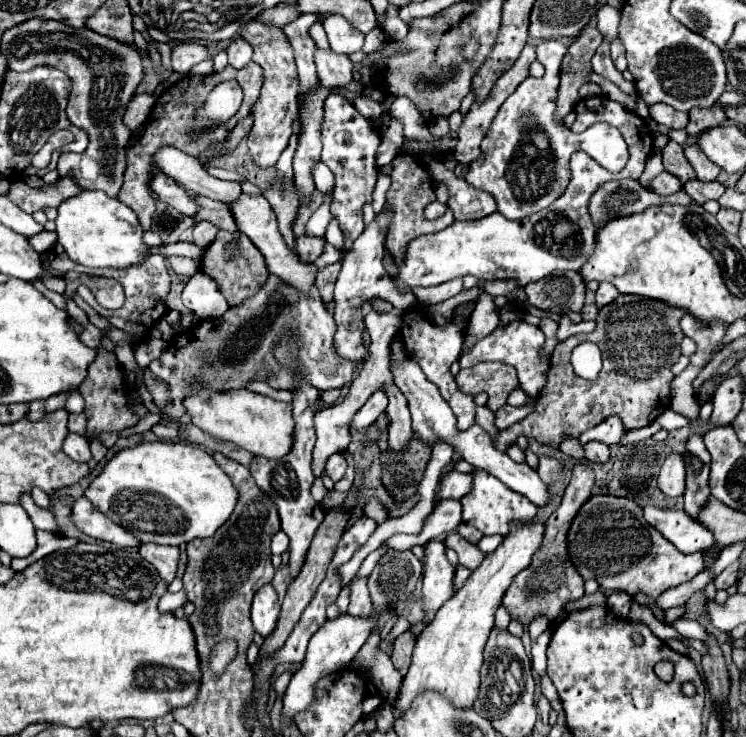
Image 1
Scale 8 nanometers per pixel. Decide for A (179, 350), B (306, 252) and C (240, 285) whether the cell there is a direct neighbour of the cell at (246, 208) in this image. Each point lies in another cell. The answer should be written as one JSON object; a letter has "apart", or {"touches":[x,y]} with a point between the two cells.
{"A":{"touches":[296,289]},"B":{"touches":[301,260]},"C":{"touches":[256,248]}}

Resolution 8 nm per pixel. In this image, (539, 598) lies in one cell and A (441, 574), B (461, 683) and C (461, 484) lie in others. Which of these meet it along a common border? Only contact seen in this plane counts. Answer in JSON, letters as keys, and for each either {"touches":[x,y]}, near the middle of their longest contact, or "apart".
{"A":"apart","B":{"touches":[527,566]},"C":"apart"}

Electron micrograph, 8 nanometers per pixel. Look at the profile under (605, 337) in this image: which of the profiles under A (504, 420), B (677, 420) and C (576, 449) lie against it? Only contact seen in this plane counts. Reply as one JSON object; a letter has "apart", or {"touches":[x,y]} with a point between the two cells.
{"A":{"touches":[522,417]},"B":{"touches":[661,413]},"C":{"touches":[569,435]}}

